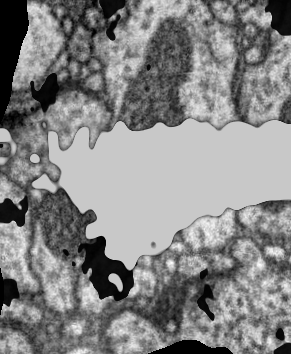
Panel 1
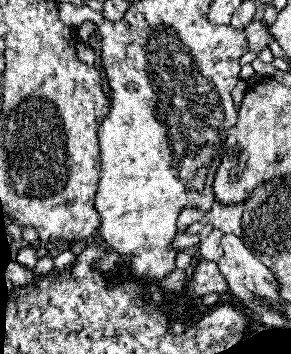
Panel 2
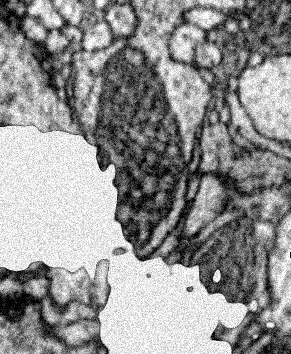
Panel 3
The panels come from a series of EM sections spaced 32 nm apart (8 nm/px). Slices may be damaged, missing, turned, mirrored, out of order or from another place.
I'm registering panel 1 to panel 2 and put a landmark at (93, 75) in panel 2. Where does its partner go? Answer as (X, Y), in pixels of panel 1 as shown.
(246, 76)

